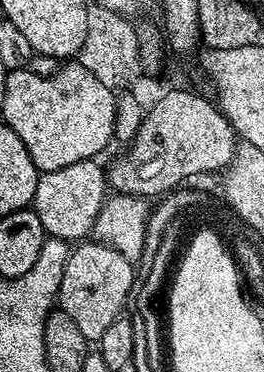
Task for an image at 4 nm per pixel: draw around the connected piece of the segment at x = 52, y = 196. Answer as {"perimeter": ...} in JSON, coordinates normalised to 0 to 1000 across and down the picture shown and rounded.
{"perimeter":[[[364,427],[269,435],[269,446],[239,446],[239,457],[193,457],[144,470],[133,500],[133,532],[121,543],[125,573],[163,597],[174,637],[250,651],[307,651],[352,621],[352,602],[383,570],[386,551],[405,535],[405,462],[367,444]]]}

